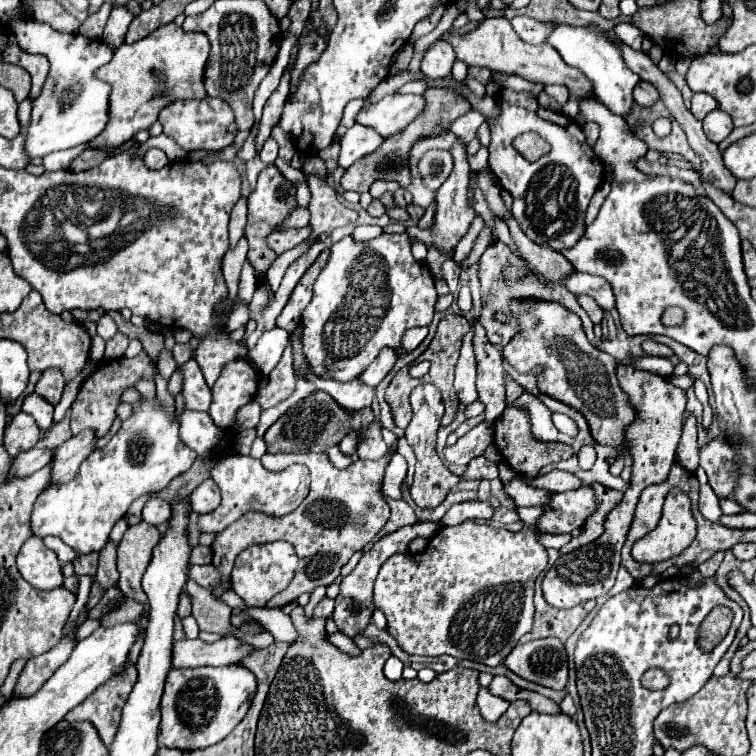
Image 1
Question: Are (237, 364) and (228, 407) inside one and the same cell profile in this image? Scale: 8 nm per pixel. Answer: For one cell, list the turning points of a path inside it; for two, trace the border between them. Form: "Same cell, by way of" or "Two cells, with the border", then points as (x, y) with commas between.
Same cell, by way of (225, 400)

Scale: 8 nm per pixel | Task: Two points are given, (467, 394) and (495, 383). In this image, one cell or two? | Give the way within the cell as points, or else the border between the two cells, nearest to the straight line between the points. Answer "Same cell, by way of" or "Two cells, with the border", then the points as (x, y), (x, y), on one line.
Two cells, with the border (471, 328), (475, 331), (475, 334), (473, 334), (473, 350), (475, 351), (475, 360), (477, 363), (477, 375), (475, 382), (479, 393), (479, 400)

